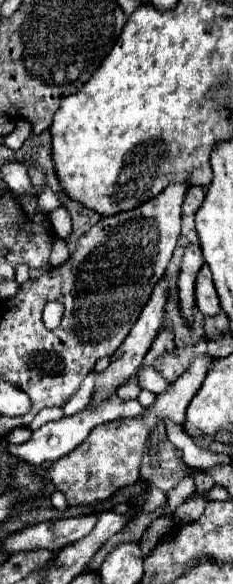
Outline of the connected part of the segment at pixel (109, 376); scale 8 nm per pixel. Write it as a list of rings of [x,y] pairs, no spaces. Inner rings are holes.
[[[162,277],[162,281],[158,281],[158,285],[154,287],[154,293],[150,297],[150,301],[146,303],[146,307],[142,309],[138,321],[134,323],[134,329],[130,329],[126,341],[118,347],[118,351],[112,355],[112,363],[108,365],[106,371],[102,371],[102,375],[98,375],[96,379],[96,385],[94,385],[94,399],[92,399],[92,407],[98,405],[100,401],[108,399],[144,361],[152,341],[156,339],[158,331],[160,331],[160,325],[162,325],[162,319],[164,319],[164,307],[166,307],[166,301],[168,301],[168,281]]]

